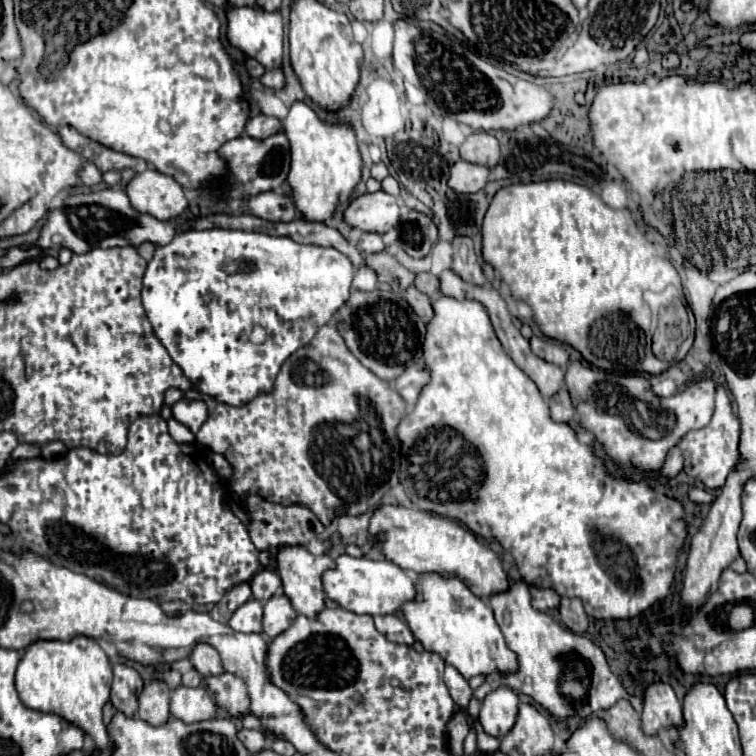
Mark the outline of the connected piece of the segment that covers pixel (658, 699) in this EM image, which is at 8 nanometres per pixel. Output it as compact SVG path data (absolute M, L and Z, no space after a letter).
M650 683L642 693L642 729L656 735L660 727L682 725L682 703L668 683Z

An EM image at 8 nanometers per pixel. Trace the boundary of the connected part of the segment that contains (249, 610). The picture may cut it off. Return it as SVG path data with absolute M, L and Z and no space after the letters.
M248 599L244 605L240 605L232 613L228 625L240 633L260 633L262 631L262 603L256 599Z

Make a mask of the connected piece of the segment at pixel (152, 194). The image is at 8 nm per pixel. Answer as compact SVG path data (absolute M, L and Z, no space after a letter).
M152 167L132 177L126 185L126 193L136 211L154 215L160 221L176 219L188 207L184 189L170 175Z

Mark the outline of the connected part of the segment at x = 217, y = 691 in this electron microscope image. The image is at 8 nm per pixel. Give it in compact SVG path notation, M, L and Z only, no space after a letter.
M222 673L216 677L206 677L206 685L214 693L216 705L226 709L232 717L240 719L244 713L250 713L250 699L246 695L246 685L242 679L230 673Z

